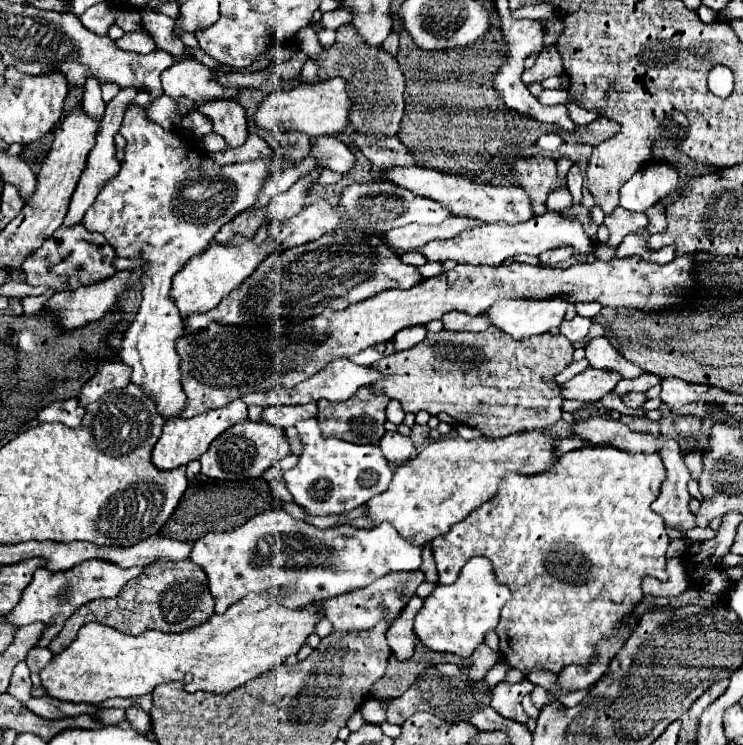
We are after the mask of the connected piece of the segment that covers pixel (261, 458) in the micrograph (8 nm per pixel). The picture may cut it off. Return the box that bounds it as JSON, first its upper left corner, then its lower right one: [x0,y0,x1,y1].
[200,421,292,481]

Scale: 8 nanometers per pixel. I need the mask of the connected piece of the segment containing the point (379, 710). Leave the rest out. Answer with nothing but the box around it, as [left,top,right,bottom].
[362,699,388,723]

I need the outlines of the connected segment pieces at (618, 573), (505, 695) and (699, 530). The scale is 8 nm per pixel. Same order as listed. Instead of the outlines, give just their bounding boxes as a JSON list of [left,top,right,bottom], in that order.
[[432,445,670,679],[490,681,534,723],[680,527,714,541]]

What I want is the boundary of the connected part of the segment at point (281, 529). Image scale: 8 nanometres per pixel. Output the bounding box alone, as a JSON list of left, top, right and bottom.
[190,509,422,613]

